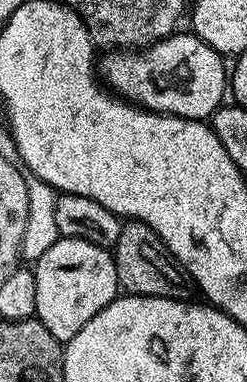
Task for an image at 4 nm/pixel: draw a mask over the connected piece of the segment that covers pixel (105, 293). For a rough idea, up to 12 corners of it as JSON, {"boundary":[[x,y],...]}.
{"boundary":[[60,236],[35,261],[35,320],[74,339],[120,289],[115,256]]}

